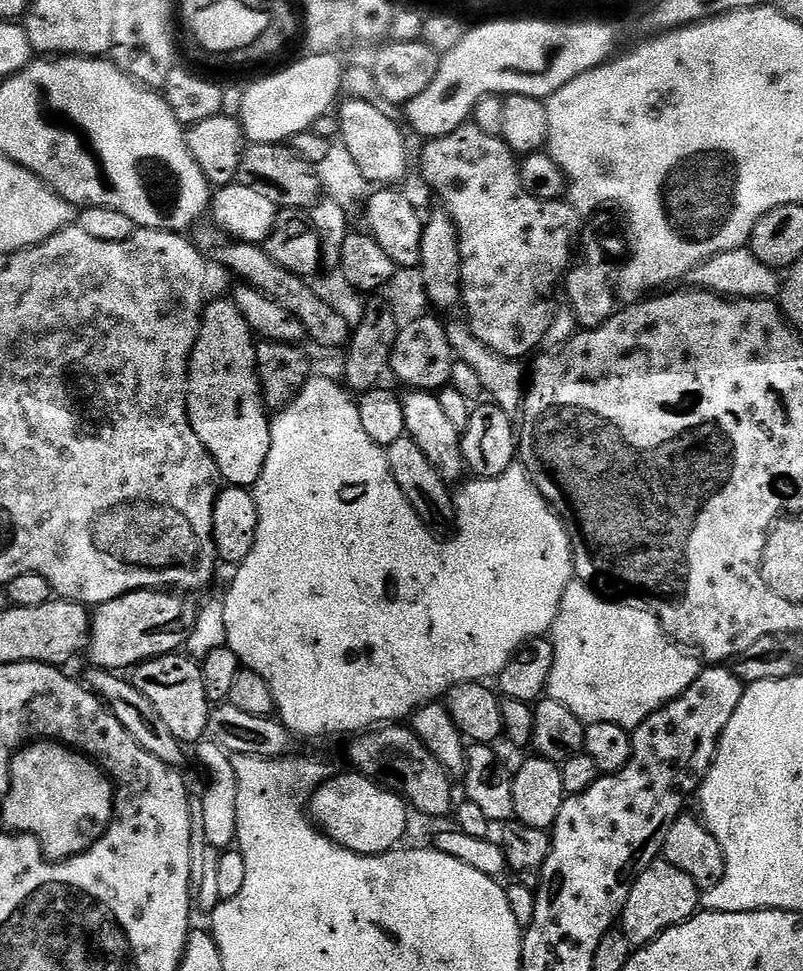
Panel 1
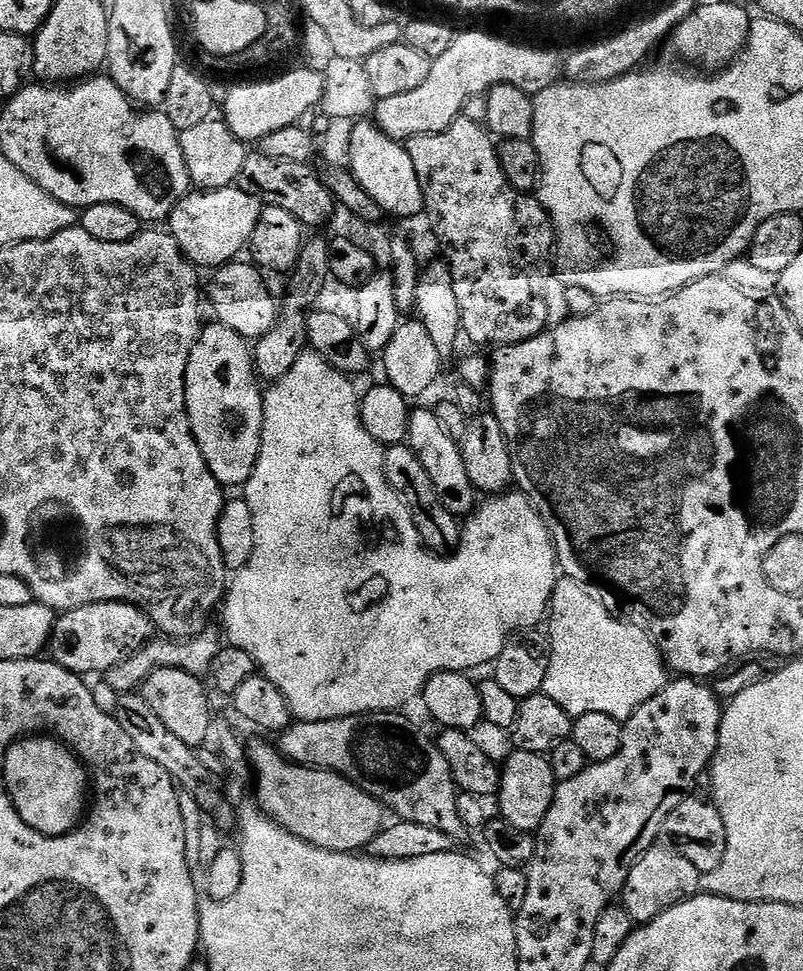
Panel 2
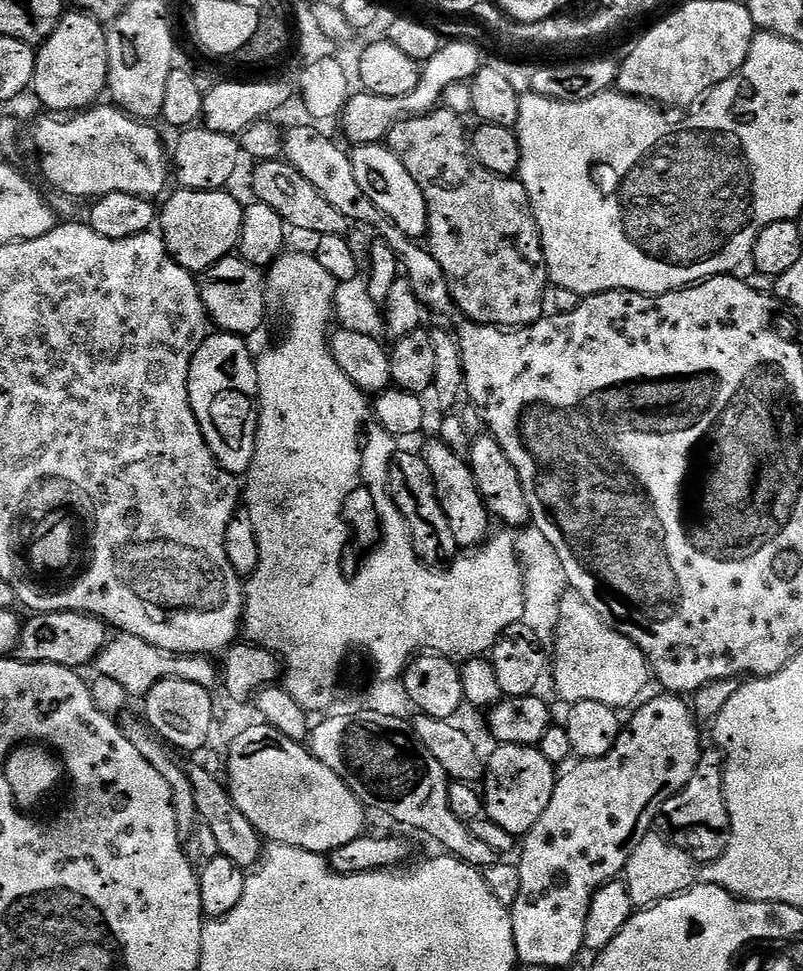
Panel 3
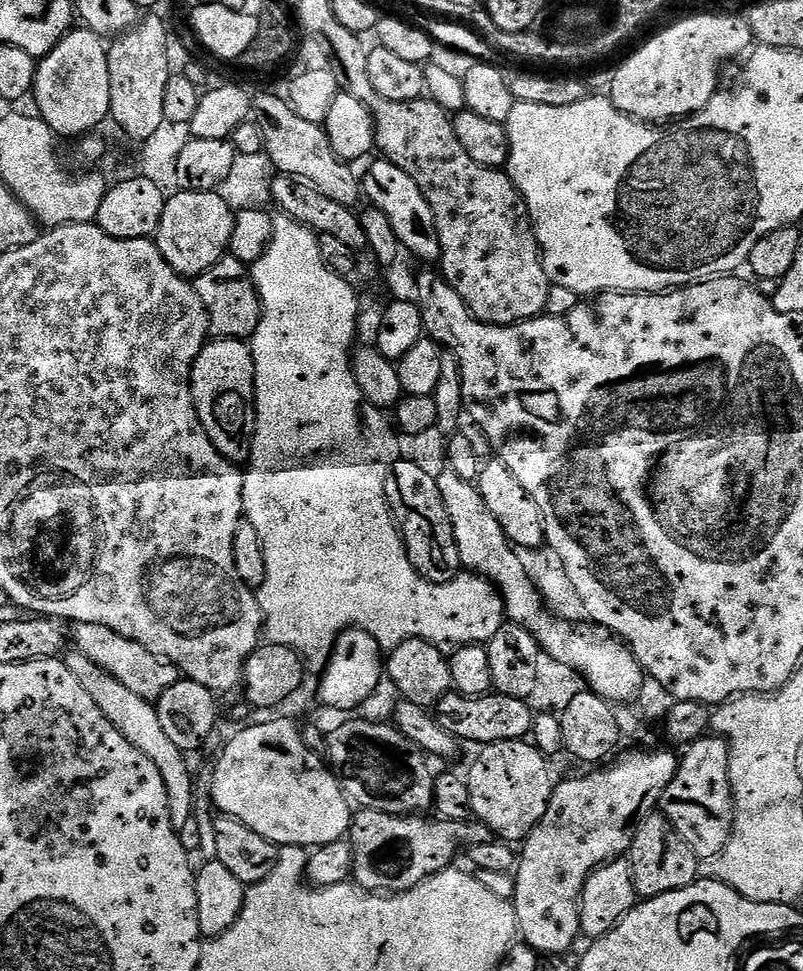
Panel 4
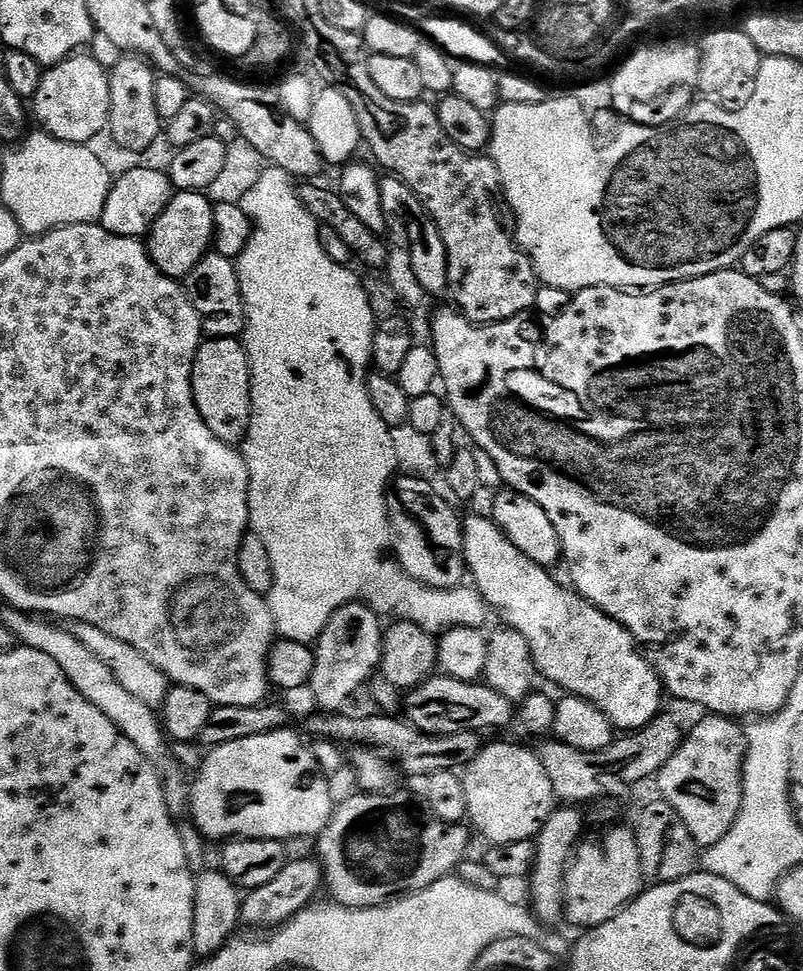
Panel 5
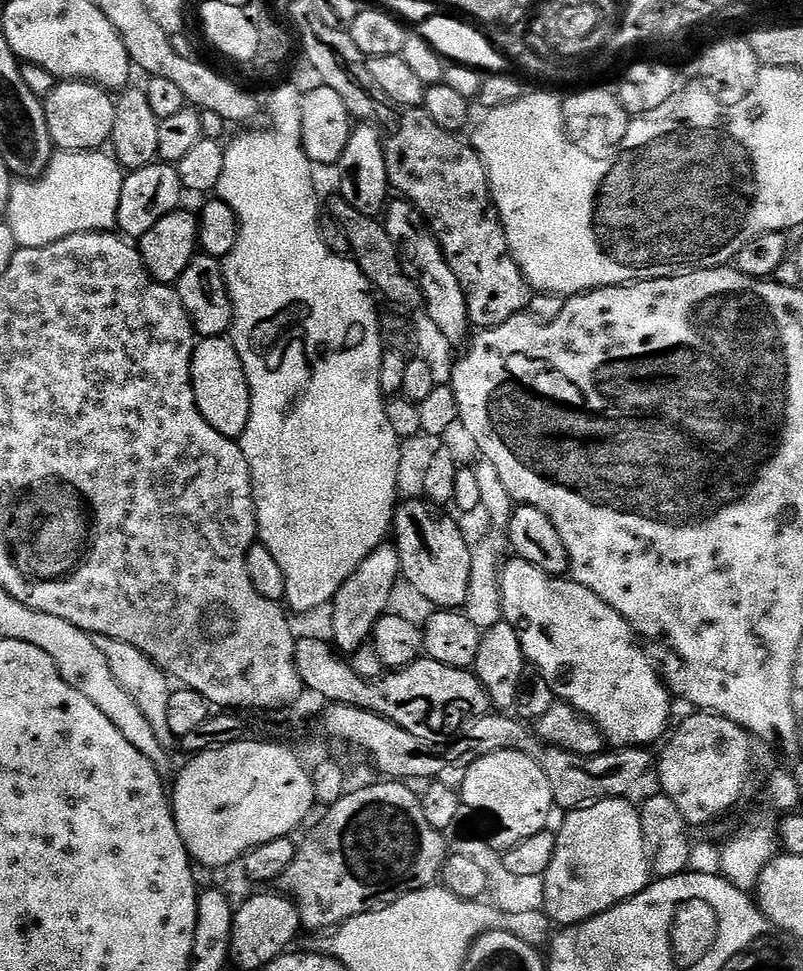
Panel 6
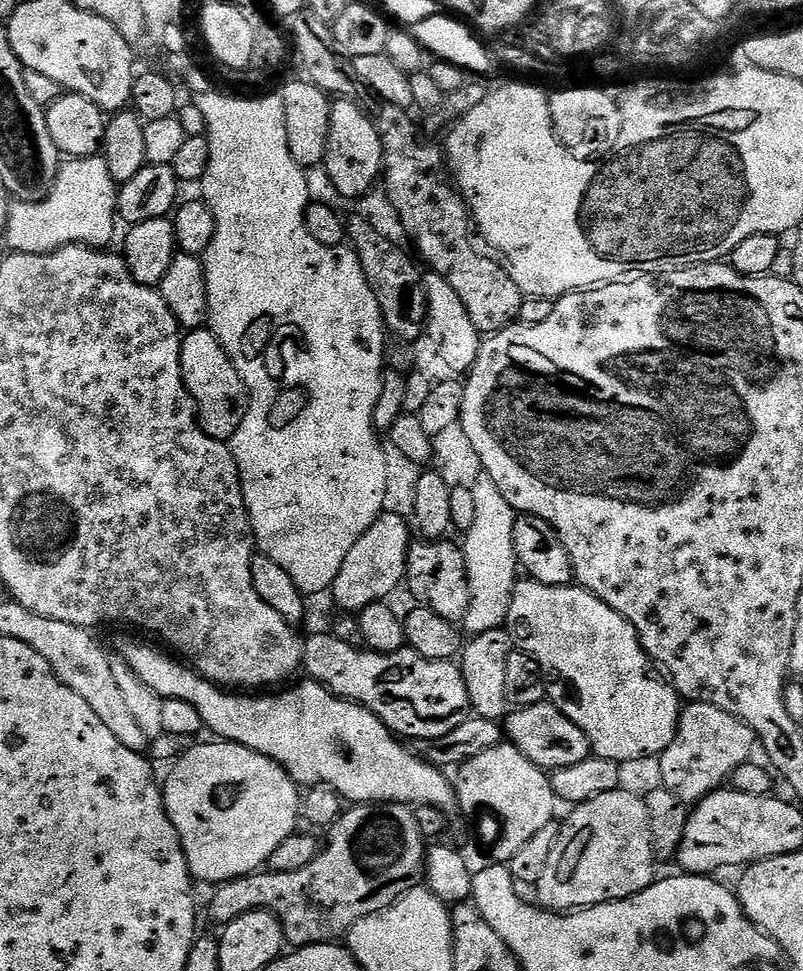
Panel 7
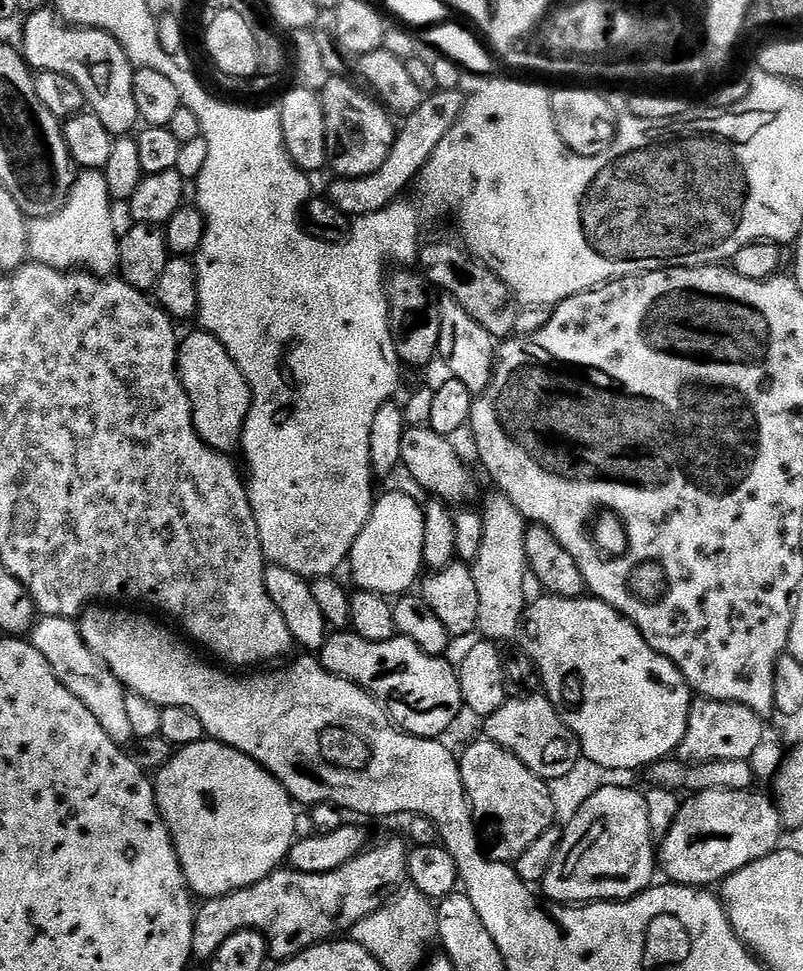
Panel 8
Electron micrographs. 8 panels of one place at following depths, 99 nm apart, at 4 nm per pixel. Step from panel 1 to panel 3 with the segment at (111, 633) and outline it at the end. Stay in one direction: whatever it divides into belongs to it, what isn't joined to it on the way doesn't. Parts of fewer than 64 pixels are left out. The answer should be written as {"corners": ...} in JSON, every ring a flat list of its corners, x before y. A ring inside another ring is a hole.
{"corners":[[41,612,29,615,29,620,23,621,20,637,14,652,26,664,57,664,73,670,83,669,83,664,91,665,96,655,106,647,110,639,109,625,97,616,89,616,87,612]]}

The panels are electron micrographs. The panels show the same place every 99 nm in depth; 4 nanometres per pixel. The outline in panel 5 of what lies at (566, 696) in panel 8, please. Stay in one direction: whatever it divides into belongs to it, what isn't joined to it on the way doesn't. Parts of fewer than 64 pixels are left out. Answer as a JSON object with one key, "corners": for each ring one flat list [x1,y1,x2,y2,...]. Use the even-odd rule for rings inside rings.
{"corners":[[484,516,463,517,464,563,470,573,471,583,489,609,495,615,497,612,507,627,518,630,518,634,522,634,522,638,530,642,537,673,543,679,545,676,550,683,557,684,561,693,581,696,598,706,598,710,602,710,602,714,610,718,613,729,628,734,639,732,652,719,661,715,662,681,657,676,656,669,649,664,647,655,638,647,637,640,617,620,607,616,600,608,595,608,579,592,568,586,560,588,549,569,530,562,530,558,526,558,526,554,522,554,522,550,518,550,518,546,514,546,510,538,506,538,496,521]]}

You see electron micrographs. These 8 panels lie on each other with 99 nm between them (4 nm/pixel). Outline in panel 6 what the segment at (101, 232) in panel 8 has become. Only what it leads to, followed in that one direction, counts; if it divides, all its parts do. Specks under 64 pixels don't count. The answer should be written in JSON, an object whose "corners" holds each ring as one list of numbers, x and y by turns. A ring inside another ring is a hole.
{"corners":[[57,151,43,176,13,183,6,213,10,234,14,234,21,248,41,248,74,234,112,232,116,228,118,198,122,198,125,175,125,169,107,151]]}

